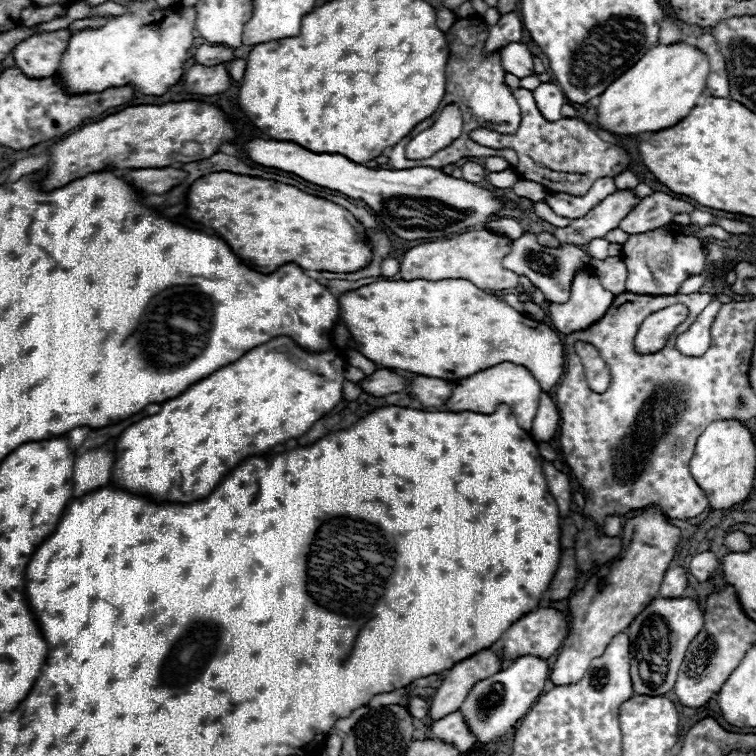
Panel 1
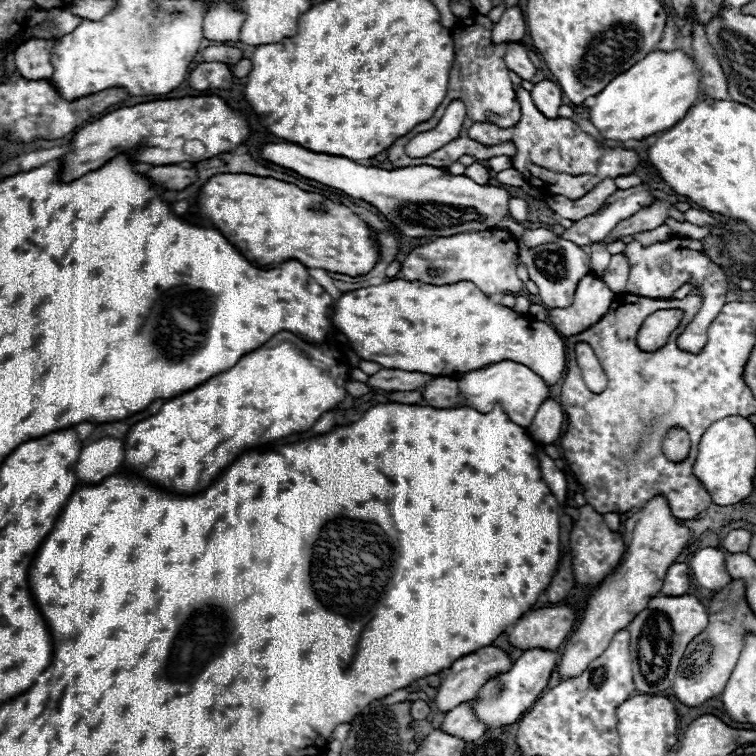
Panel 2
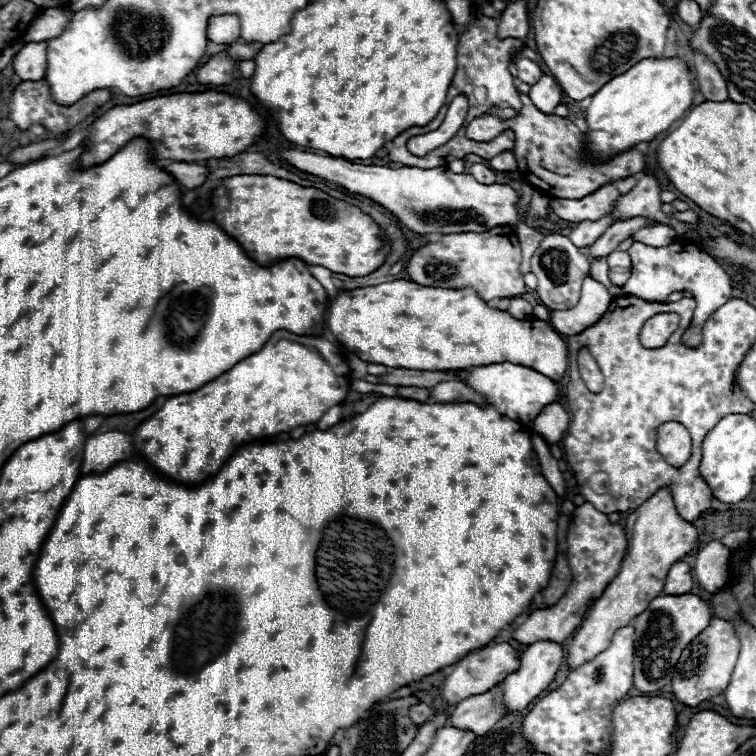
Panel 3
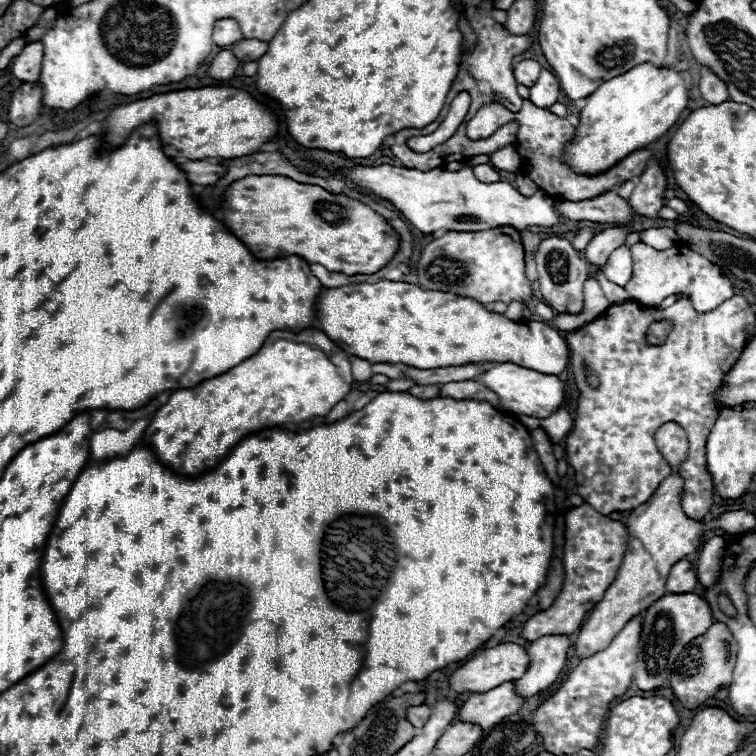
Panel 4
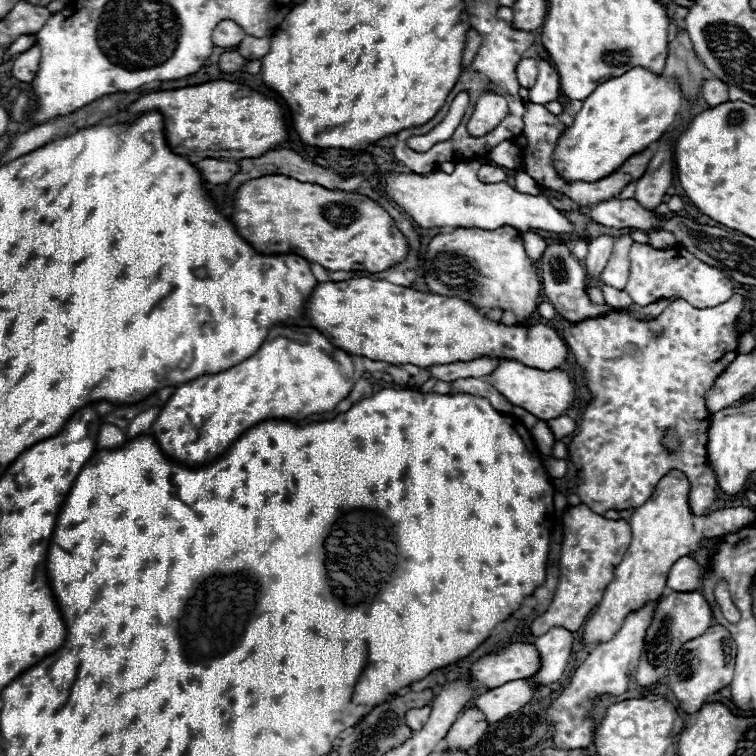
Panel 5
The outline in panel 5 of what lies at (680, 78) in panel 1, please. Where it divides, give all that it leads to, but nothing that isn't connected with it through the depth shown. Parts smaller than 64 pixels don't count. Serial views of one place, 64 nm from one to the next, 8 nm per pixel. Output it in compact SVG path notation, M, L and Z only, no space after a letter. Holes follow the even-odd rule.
M640 66L618 78L606 80L584 100L574 124L558 140L554 150L556 170L566 180L586 182L612 174L632 154L642 152L672 126L682 108L682 100L684 96L676 78L666 78Z

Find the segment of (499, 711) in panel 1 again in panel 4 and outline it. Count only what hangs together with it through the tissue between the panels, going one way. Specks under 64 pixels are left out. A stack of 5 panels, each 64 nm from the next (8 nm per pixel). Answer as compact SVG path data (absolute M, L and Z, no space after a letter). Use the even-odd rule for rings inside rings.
M542 636L528 646L528 668L522 678L512 680L514 692L528 700L558 680L570 648L568 636Z

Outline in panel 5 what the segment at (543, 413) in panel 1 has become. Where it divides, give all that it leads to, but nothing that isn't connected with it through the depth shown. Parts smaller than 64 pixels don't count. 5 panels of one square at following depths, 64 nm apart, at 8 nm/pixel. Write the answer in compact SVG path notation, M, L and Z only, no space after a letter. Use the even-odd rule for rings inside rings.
M562 414L558 418L552 418L546 424L552 430L552 434L554 434L556 440L562 440L564 436L568 436L568 434L572 434L576 430L576 422L570 416L566 416L566 414Z

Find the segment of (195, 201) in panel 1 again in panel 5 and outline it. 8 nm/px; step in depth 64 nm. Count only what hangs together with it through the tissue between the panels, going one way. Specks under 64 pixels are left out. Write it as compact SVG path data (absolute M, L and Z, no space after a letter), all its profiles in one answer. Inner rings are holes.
M262 176L246 180L234 194L234 212L230 220L236 226L236 232L254 246L260 254L298 254L312 264L320 264L330 272L382 272L392 264L404 260L408 248L406 238L398 232L392 216L382 212L378 204L366 196L350 194L342 190L328 190L318 184L298 182L288 176Z

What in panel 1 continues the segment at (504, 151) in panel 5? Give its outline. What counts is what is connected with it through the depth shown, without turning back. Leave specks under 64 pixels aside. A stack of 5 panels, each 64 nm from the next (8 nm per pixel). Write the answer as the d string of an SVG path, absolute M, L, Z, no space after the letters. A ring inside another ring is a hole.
M488 156L488 158L484 158L484 168L488 172L502 172L508 168L508 162L500 156Z

